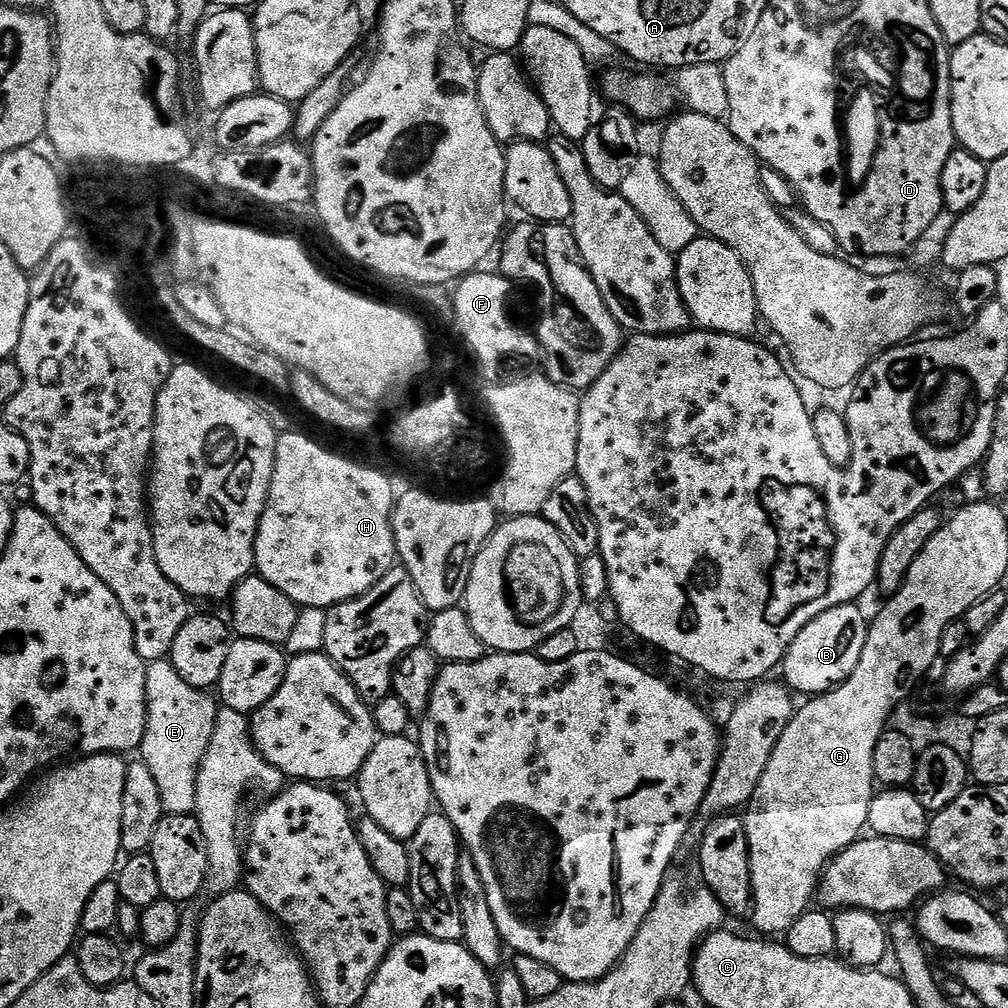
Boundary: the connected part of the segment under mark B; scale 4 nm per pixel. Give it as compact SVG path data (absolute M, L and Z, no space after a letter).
M859 603L843 604L834 610L826 610L818 618L814 618L814 622L810 622L798 634L798 638L794 638L794 642L788 647L788 652L784 655L782 665L783 683L787 685L793 693L808 692L804 694L819 694L828 692L831 688L837 688L844 679L852 673L854 666L858 666L858 658L862 658L862 646L866 646L866 638L868 637L869 621L864 620L864 616L860 613Z

